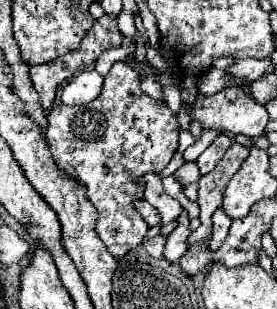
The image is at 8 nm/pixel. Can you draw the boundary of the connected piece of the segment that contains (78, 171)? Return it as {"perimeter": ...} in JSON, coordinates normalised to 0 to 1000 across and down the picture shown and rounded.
{"perimeter":[[[419,201],[390,246],[375,252],[368,304],[325,330],[318,343],[202,343],[173,369],[173,421],[166,447],[181,460],[188,505],[217,544],[231,544],[260,576],[289,583],[318,608],[318,641],[354,673],[354,725],[347,751],[361,777],[383,790],[390,816],[412,835],[448,828],[469,803],[513,790],[534,725],[505,706],[505,693],[477,673],[469,654],[513,641],[513,608],[491,602],[491,576],[527,557],[578,563],[643,479],[643,395],[599,330],[556,324],[520,304],[498,278],[498,239],[448,201]]]}

